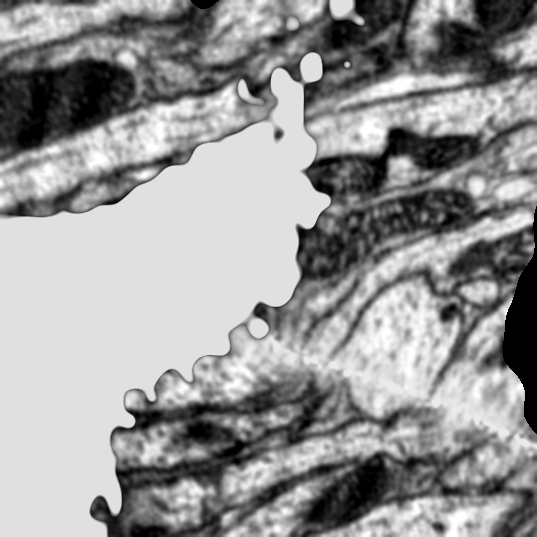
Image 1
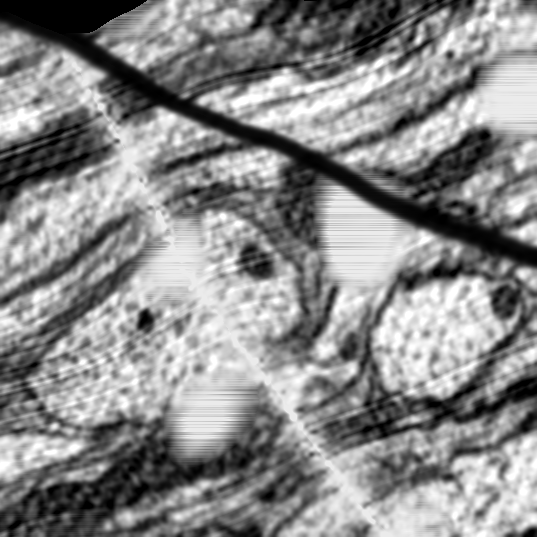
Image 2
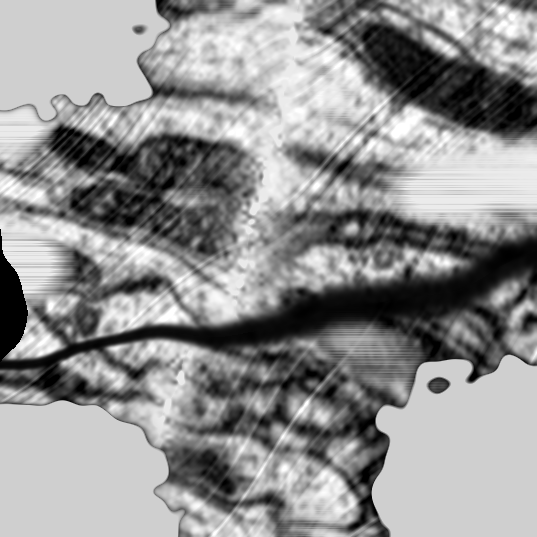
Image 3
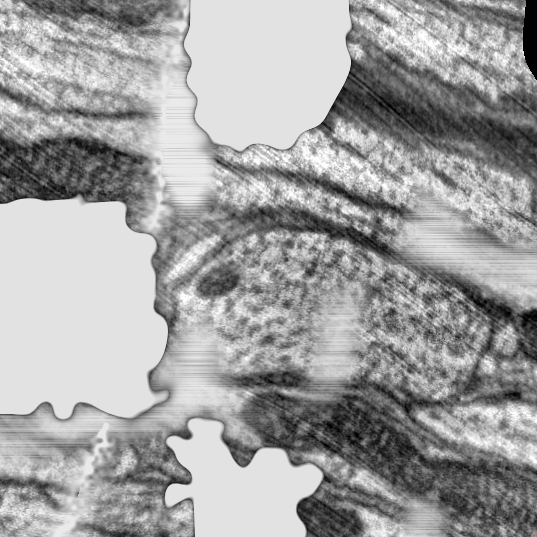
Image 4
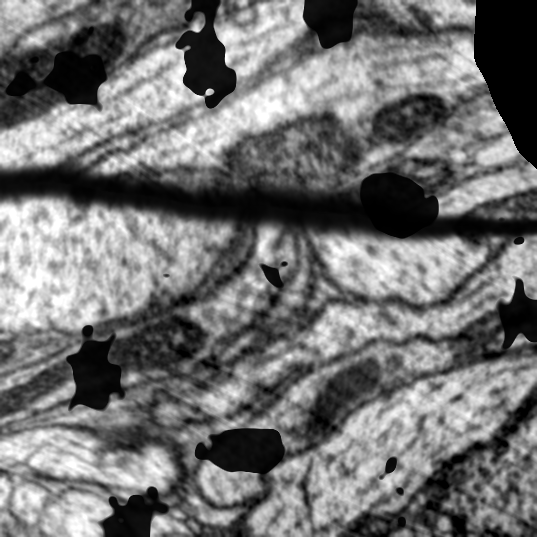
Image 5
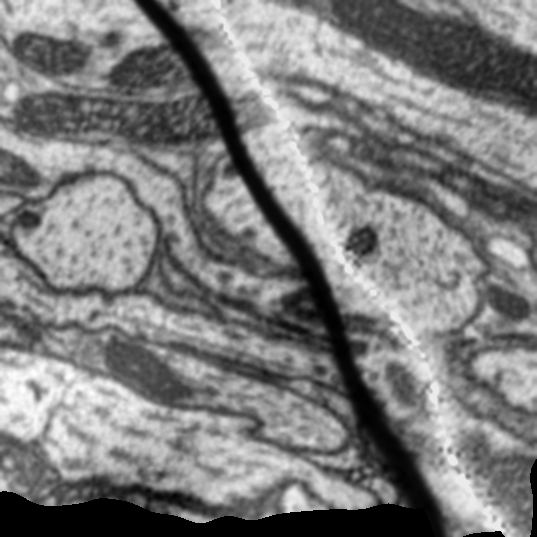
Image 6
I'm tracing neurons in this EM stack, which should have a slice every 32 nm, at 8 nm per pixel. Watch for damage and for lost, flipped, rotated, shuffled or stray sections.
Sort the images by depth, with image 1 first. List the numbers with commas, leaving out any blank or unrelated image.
1, 6, 5, 3, 2, 4

